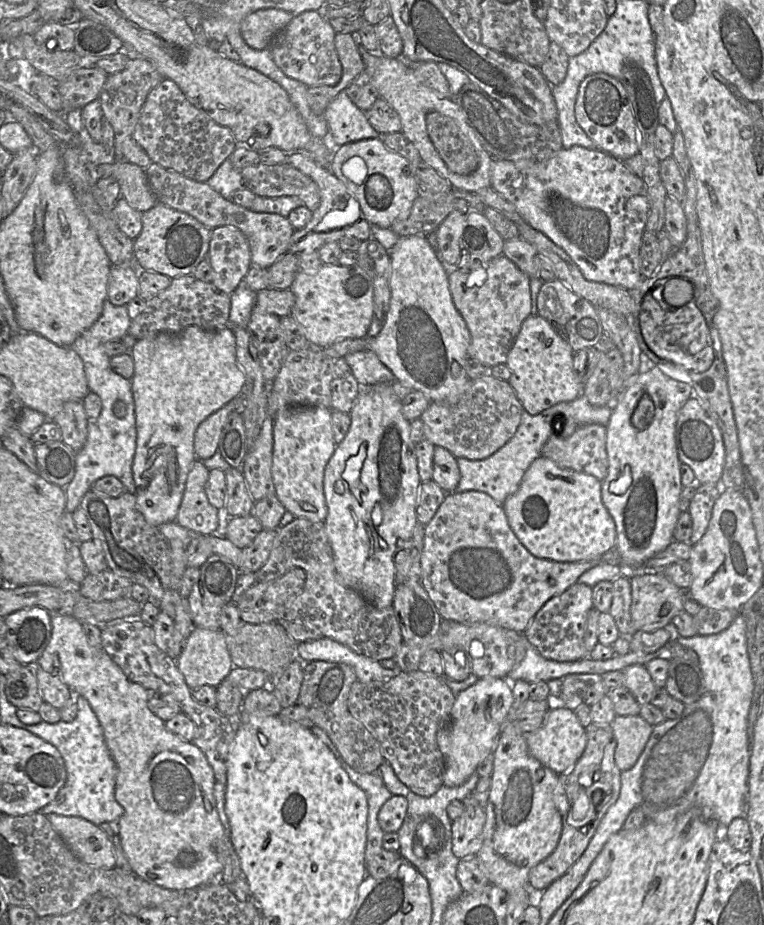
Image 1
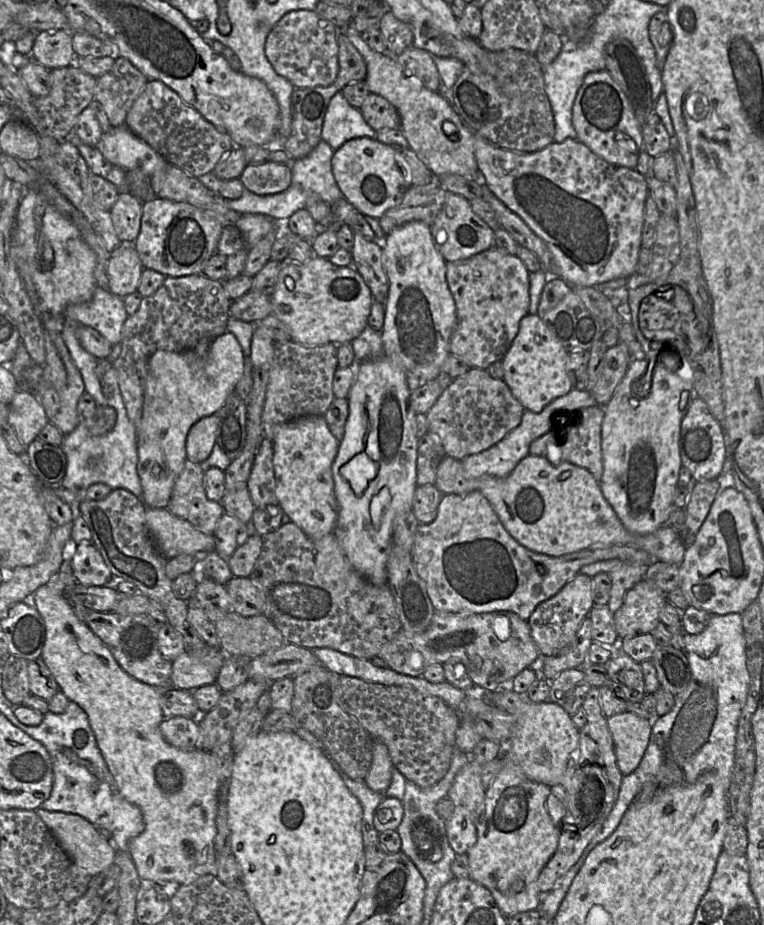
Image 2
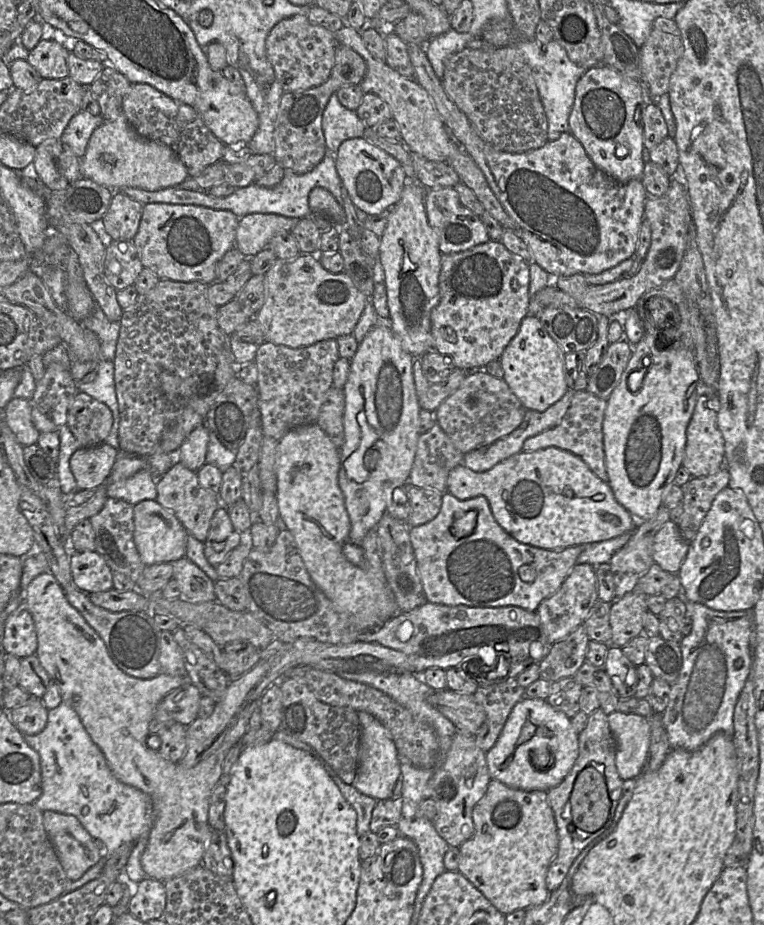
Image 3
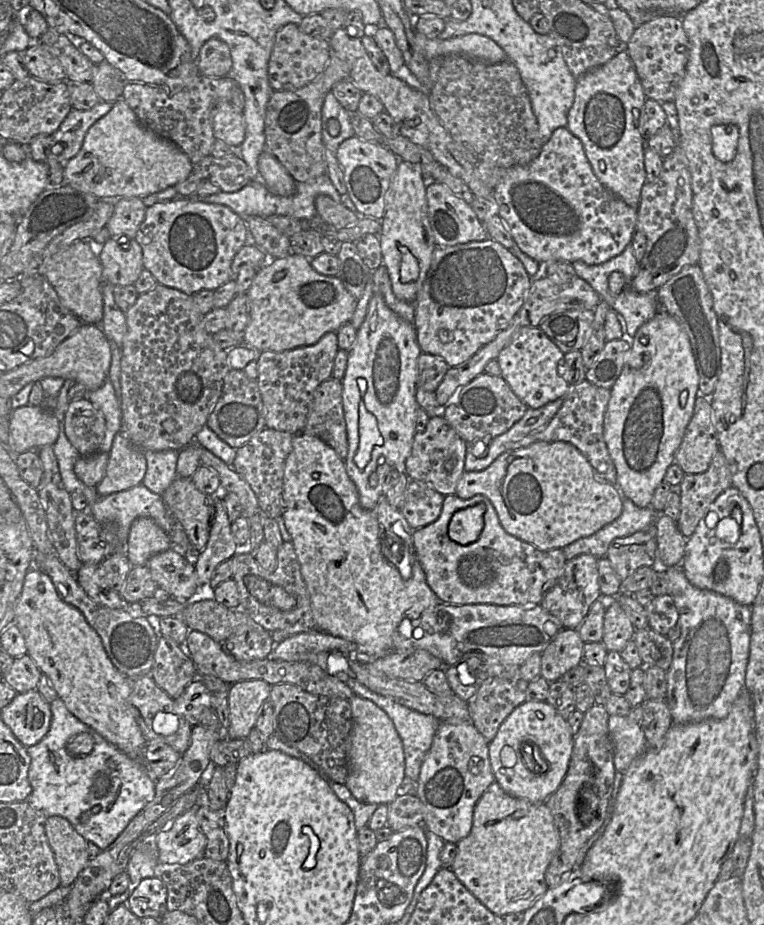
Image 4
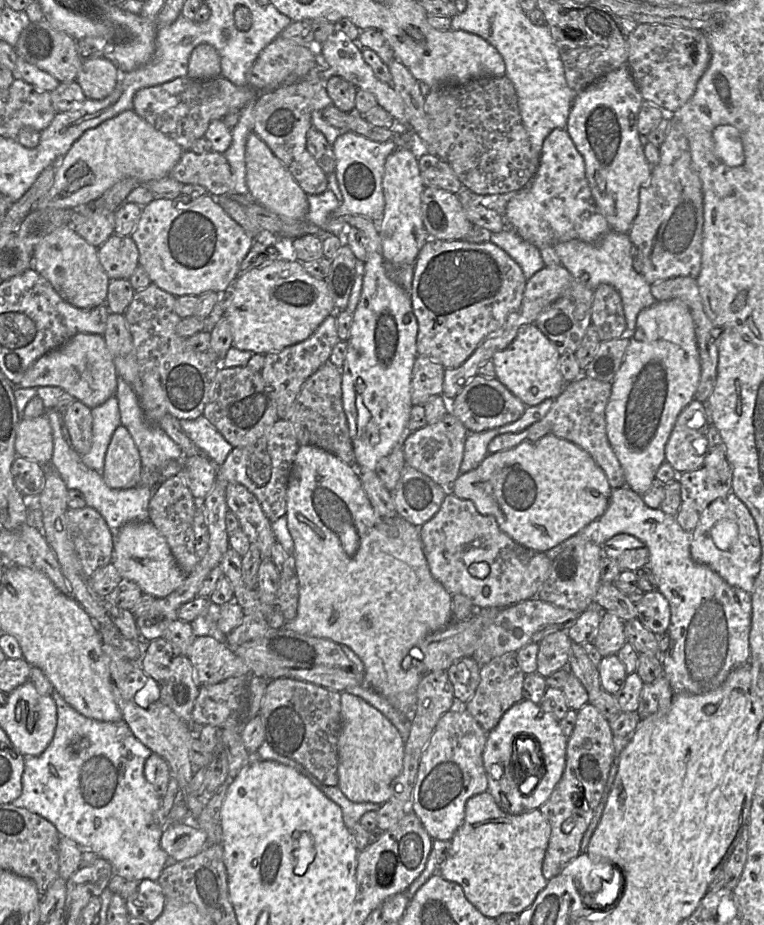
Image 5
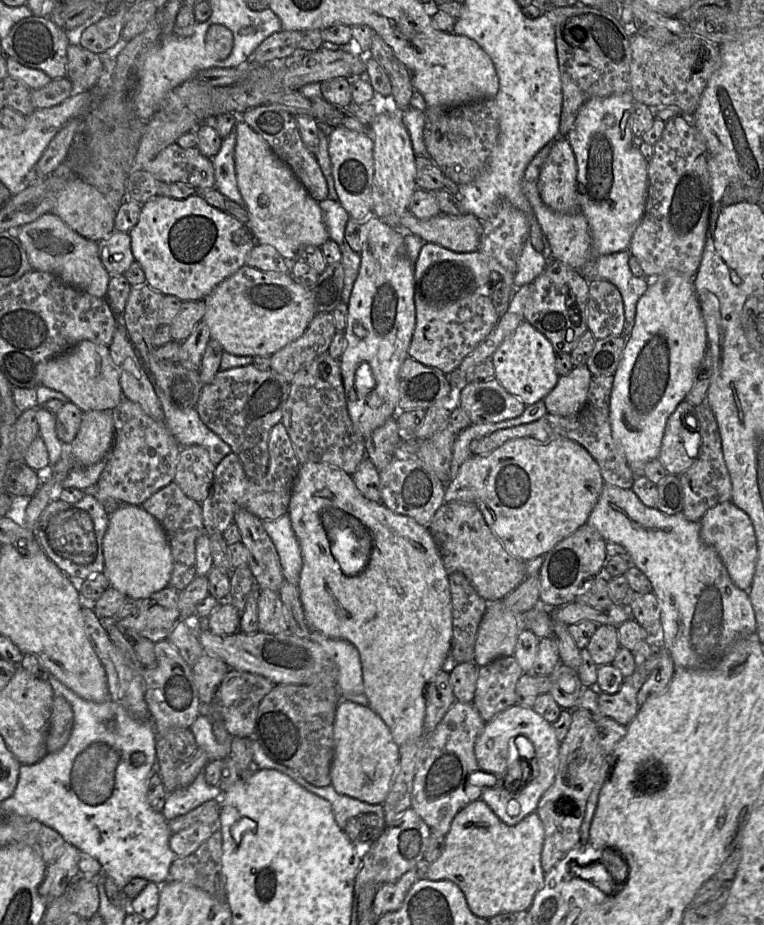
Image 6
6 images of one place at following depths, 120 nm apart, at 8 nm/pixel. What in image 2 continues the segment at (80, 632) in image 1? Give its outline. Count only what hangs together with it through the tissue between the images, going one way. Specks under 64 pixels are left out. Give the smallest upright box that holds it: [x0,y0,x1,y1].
[29,576,218,887]

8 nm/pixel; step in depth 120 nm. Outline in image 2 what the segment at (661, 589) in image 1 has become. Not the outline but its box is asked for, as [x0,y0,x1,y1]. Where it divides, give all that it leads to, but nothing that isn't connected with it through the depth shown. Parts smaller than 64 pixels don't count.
[614,579,667,639]

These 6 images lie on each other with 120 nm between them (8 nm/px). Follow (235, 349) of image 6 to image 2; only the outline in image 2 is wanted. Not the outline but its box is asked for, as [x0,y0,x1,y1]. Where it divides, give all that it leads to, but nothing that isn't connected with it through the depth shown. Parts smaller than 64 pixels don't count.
[270,255,373,347]

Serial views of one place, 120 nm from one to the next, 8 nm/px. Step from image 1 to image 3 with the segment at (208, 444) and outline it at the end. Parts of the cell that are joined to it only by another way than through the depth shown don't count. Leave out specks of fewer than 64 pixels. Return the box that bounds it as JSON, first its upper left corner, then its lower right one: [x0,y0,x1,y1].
[177,424,209,471]

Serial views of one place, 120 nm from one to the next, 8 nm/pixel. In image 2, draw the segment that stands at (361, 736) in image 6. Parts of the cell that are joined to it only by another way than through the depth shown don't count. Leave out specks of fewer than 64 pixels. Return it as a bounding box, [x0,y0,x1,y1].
[364,740,393,793]

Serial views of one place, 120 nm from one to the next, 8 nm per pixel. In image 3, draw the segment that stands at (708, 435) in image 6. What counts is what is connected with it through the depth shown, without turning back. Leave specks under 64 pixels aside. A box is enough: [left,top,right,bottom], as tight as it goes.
[678,467,729,543]

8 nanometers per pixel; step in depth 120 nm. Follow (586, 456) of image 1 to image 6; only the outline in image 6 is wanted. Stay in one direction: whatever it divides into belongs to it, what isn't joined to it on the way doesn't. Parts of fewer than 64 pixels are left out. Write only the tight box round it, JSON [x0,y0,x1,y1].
[470,374,636,489]

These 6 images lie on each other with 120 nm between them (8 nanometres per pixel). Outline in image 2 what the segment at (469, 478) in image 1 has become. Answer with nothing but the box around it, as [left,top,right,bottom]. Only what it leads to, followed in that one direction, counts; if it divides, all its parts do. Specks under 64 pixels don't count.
[461,389,598,478]

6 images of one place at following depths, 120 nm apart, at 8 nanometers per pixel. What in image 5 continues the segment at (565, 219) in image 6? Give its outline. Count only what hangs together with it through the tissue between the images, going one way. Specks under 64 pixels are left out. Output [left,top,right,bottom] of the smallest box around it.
[554,231,657,331]

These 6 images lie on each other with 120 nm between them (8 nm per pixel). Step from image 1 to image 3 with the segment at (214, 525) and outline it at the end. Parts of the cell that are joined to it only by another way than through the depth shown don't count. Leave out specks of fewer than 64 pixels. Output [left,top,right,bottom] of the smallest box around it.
[156,462,222,542]

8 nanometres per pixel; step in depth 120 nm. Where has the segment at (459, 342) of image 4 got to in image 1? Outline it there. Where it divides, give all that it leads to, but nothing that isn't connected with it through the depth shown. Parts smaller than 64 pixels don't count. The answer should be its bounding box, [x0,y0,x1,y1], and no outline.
[448,255,531,368]

